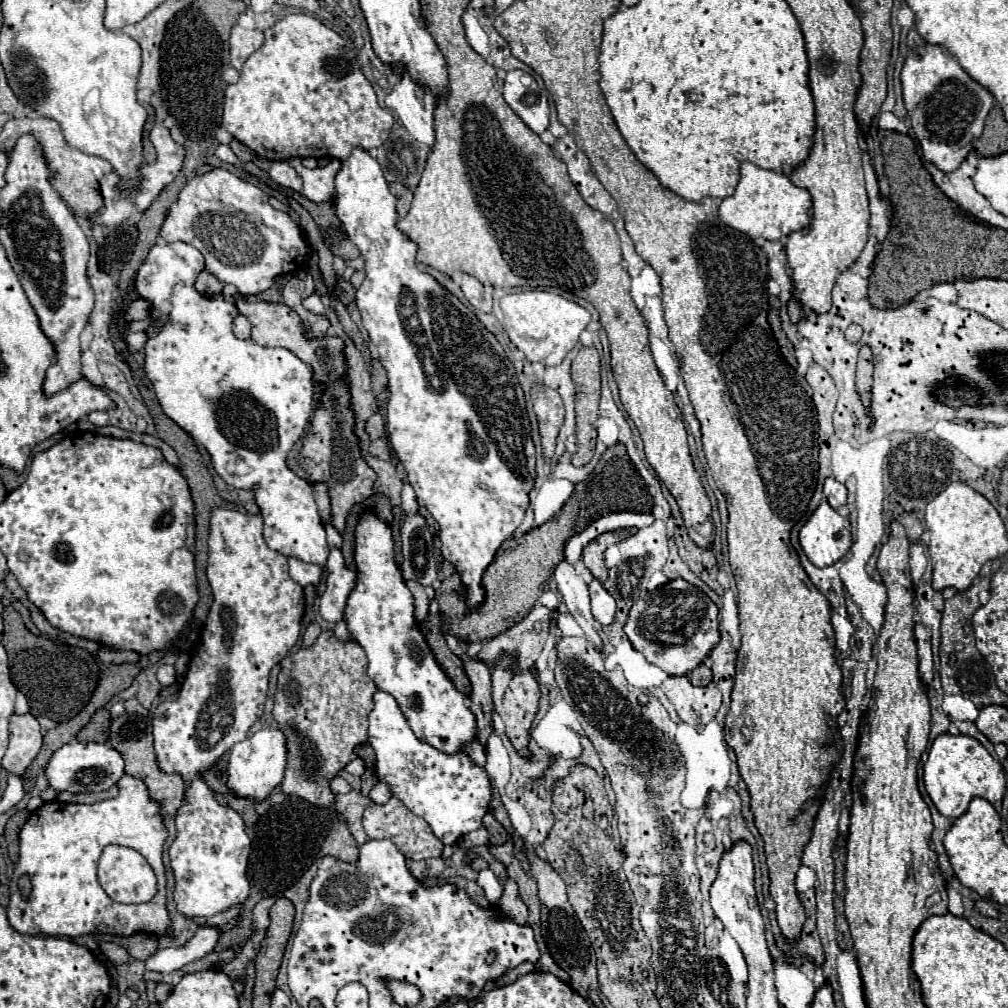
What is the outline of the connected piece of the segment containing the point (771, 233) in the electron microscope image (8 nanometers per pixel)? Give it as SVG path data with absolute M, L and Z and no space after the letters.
M753 163L741 165L741 181L733 197L725 197L719 205L719 219L749 235L751 239L763 237L767 241L779 241L811 223L811 197L805 189L795 187L787 175L759 169Z

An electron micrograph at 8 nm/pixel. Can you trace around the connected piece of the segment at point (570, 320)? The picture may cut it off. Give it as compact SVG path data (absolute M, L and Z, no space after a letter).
M529 291L529 293L515 293L505 295L501 299L501 311L505 315L503 325L509 339L515 343L519 351L525 353L529 361L539 361L547 367L559 365L565 355L575 347L579 341L581 331L589 325L591 315L581 305L563 299L561 295L553 295L547 291Z

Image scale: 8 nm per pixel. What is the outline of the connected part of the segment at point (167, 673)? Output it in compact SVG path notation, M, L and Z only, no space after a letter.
M161 665L157 669L157 679L163 687L169 687L171 683L175 683L175 669L171 665Z

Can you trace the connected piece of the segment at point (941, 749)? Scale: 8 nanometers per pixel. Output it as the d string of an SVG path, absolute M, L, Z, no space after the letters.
M949 733L939 735L929 749L929 759L923 771L925 771L923 775L925 789L931 801L935 803L937 811L951 821L959 819L967 811L971 799L975 797L987 799L989 803L997 803L1005 795L1007 781L1003 767L999 765L997 759L991 757L991 753L977 739L969 735L949 735Z

